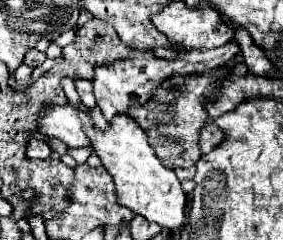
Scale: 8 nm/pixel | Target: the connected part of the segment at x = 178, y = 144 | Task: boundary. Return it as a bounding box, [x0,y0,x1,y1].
[129,71,227,169]

